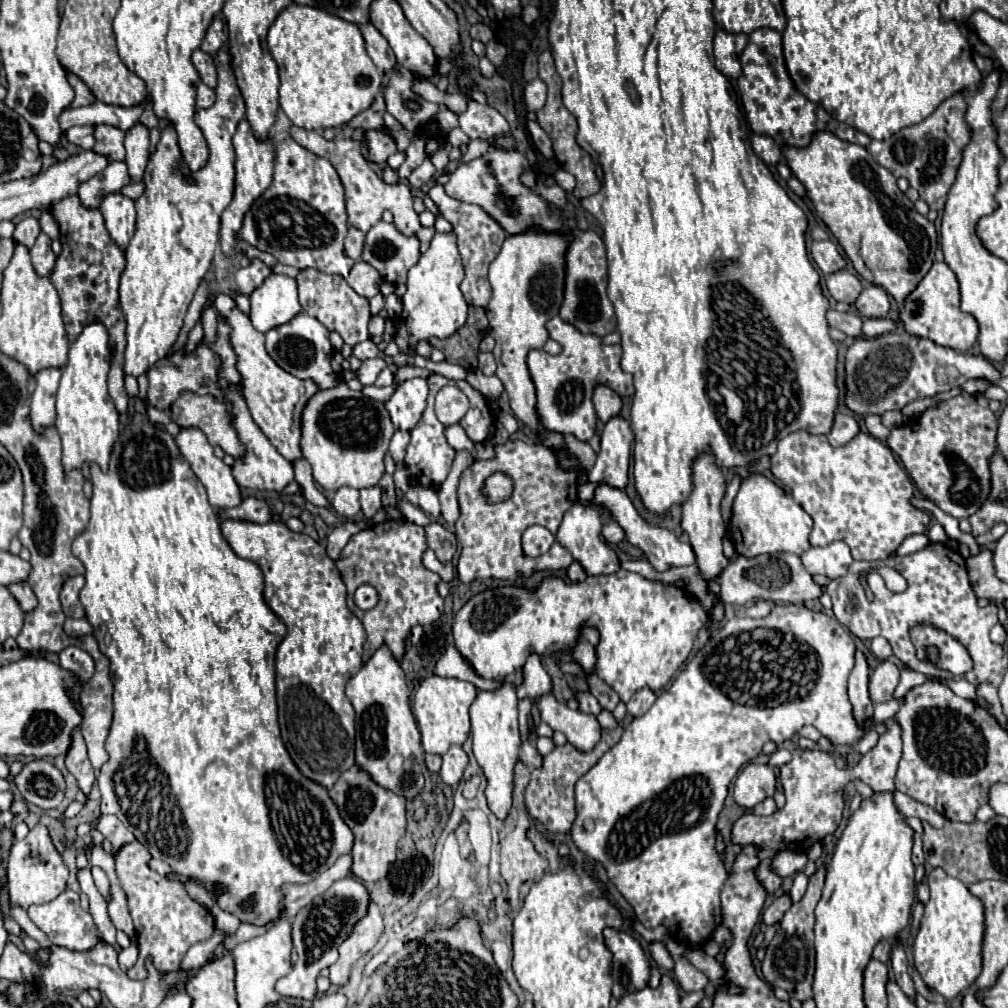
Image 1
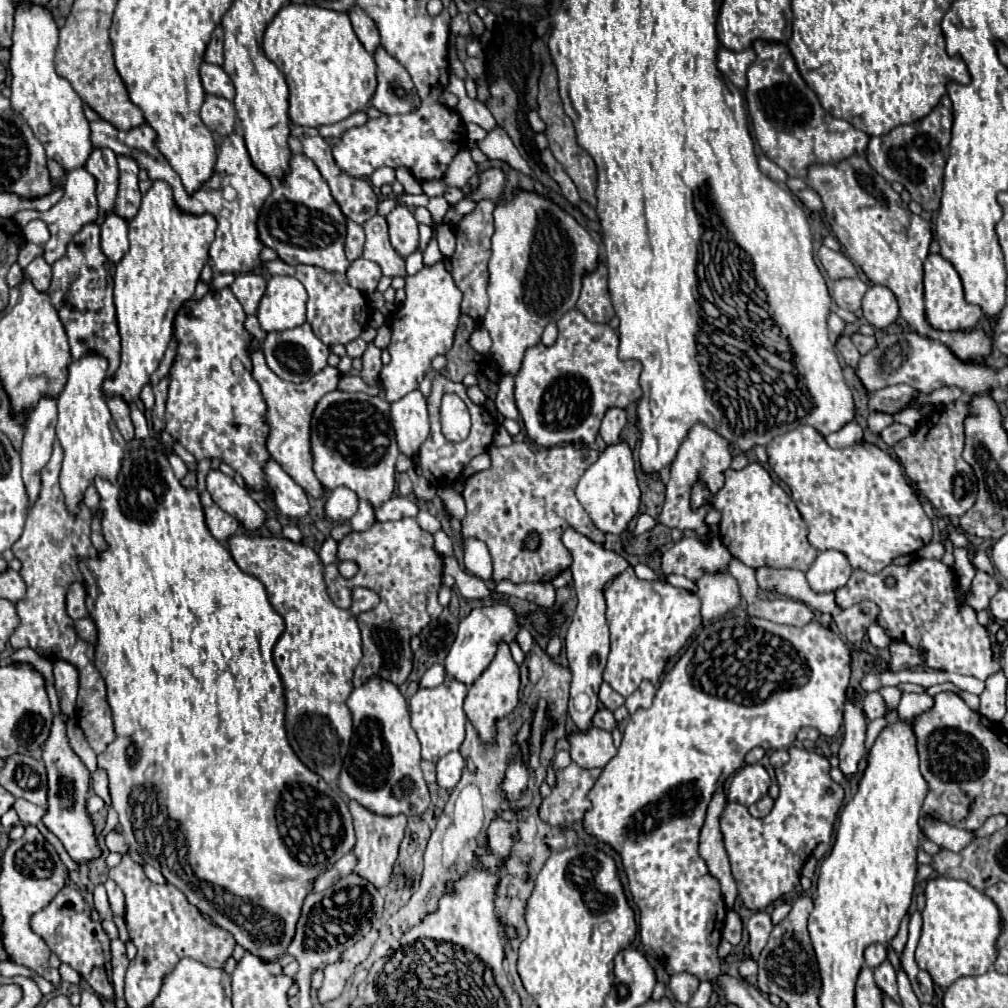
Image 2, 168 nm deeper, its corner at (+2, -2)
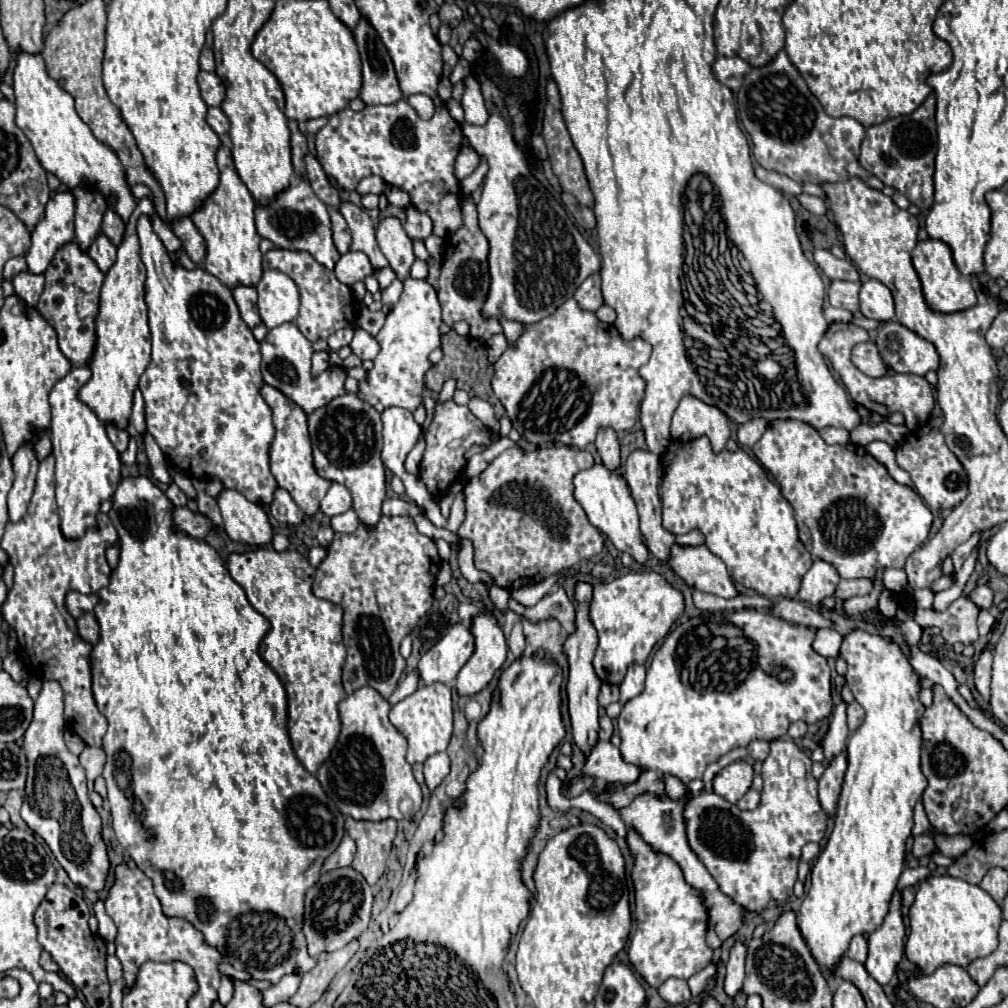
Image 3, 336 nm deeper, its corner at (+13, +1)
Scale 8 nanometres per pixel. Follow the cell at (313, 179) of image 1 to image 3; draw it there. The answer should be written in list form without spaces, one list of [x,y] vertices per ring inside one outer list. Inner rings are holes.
[[[300,181],[298,185],[288,187],[268,207],[256,207],[256,229],[264,239],[270,239],[276,247],[292,251],[308,251],[318,263],[322,263],[328,269],[334,269],[336,261],[340,259],[340,253],[336,251],[332,241],[328,209],[314,195],[308,181]]]

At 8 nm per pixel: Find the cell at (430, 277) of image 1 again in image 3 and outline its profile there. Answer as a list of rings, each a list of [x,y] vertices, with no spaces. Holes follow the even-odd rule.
[[[408,277],[404,281],[404,291],[400,301],[386,315],[386,323],[376,335],[380,343],[380,353],[374,359],[374,367],[368,371],[366,379],[358,381],[358,397],[370,403],[378,413],[390,407],[402,407],[408,411],[416,411],[422,403],[424,377],[432,367],[428,355],[440,347],[440,303],[436,291],[428,281],[418,281]]]

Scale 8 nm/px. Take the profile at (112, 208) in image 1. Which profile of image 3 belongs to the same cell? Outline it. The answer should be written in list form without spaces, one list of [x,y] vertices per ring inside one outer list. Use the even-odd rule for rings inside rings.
[[[100,233],[98,239],[90,245],[88,255],[94,259],[94,263],[98,265],[98,269],[100,269],[102,273],[106,273],[106,271],[114,265],[116,247],[114,247],[114,243],[112,243],[104,233]]]

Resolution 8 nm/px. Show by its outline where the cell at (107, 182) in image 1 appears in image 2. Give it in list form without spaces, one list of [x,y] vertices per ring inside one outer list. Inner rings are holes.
[[[75,168],[69,170],[65,176],[65,196],[47,212],[37,212],[36,210],[22,210],[15,216],[14,220],[19,227],[25,227],[31,220],[41,218],[47,222],[49,230],[51,230],[51,238],[45,244],[45,260],[49,264],[53,264],[55,260],[59,260],[65,254],[65,248],[69,244],[69,240],[73,238],[73,234],[77,234],[81,230],[83,224],[87,222],[95,222],[97,220],[97,196],[95,196],[95,178],[85,170],[85,168]]]

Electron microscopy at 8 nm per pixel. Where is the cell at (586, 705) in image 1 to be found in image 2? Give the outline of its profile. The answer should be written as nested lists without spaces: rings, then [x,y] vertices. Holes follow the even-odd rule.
[[[601,706],[601,708],[597,710],[597,714],[593,716],[593,726],[603,728],[603,730],[613,730],[613,728],[615,728],[615,718],[613,718],[613,712]]]

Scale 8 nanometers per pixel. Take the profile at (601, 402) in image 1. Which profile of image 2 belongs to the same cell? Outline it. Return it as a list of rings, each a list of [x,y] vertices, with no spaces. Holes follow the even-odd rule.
[[[609,408],[601,420],[601,438],[605,440],[605,444],[615,444],[619,442],[619,434],[621,434],[621,428],[625,426],[627,422],[627,412],[623,408]]]

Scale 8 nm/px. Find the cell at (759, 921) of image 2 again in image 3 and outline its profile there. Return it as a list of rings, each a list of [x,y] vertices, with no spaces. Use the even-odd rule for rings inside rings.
[[[736,941],[736,945],[730,951],[730,959],[726,963],[724,991],[726,991],[728,997],[734,997],[742,989],[742,981],[744,981],[744,957],[746,957],[746,947]]]

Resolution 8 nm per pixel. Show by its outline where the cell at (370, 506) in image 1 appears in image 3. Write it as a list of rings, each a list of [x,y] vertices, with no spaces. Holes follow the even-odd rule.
[[[350,509],[350,511],[346,511],[342,515],[336,515],[336,517],[330,519],[330,527],[334,531],[338,531],[338,533],[354,533],[358,529],[358,525],[360,525],[360,521],[358,521],[354,509]]]

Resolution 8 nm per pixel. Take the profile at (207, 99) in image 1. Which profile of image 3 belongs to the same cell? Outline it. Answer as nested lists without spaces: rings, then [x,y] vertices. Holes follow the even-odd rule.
[[[210,107],[206,119],[208,119],[208,125],[210,125],[220,137],[228,133],[228,129],[230,129],[230,121],[228,121],[228,117],[224,115],[224,111],[222,111],[220,107]]]

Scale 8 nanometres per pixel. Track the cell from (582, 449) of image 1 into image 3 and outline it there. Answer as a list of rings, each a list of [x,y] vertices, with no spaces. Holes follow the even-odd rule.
[[[566,445],[542,447],[530,453],[522,453],[520,449],[506,449],[486,467],[486,471],[470,479],[464,487],[466,519],[460,525],[458,535],[474,543],[476,569],[488,571],[496,579],[498,587],[514,591],[524,585],[540,583],[546,577],[568,571],[580,561],[598,555],[604,549],[602,533],[586,519],[586,513],[574,499],[572,485],[574,475],[592,465],[594,457],[586,449],[574,449]]]

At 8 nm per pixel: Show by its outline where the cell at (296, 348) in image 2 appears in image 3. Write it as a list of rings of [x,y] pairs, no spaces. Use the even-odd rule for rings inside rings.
[[[284,323],[280,327],[270,329],[270,333],[266,335],[266,341],[262,343],[262,375],[264,375],[264,381],[268,385],[276,387],[278,391],[282,391],[298,407],[302,407],[302,411],[306,415],[310,415],[318,407],[324,407],[326,403],[330,403],[330,399],[336,399],[342,393],[346,393],[346,389],[344,389],[346,371],[342,367],[328,367],[324,373],[312,377],[312,371],[310,371],[312,353],[314,353],[312,343],[300,333],[300,329],[294,323]]]

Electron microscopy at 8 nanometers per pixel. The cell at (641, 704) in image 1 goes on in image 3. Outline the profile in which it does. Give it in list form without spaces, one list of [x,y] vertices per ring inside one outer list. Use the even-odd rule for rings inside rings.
[[[630,665],[624,681],[620,683],[620,703],[626,703],[628,699],[640,695],[644,691],[644,677],[646,677],[646,667],[644,665]]]

